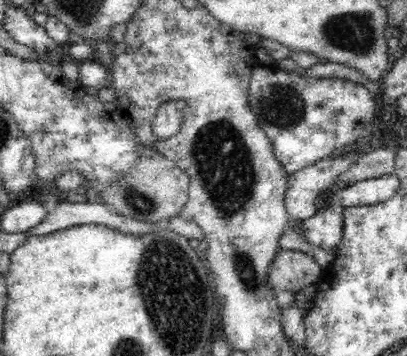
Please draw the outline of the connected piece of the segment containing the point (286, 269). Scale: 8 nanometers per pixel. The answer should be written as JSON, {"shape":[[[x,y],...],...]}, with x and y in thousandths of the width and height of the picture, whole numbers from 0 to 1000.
{"shape":[[[693,702],[661,753],[661,792],[681,815],[732,823],[747,803],[786,789],[794,753],[767,716]]]}

